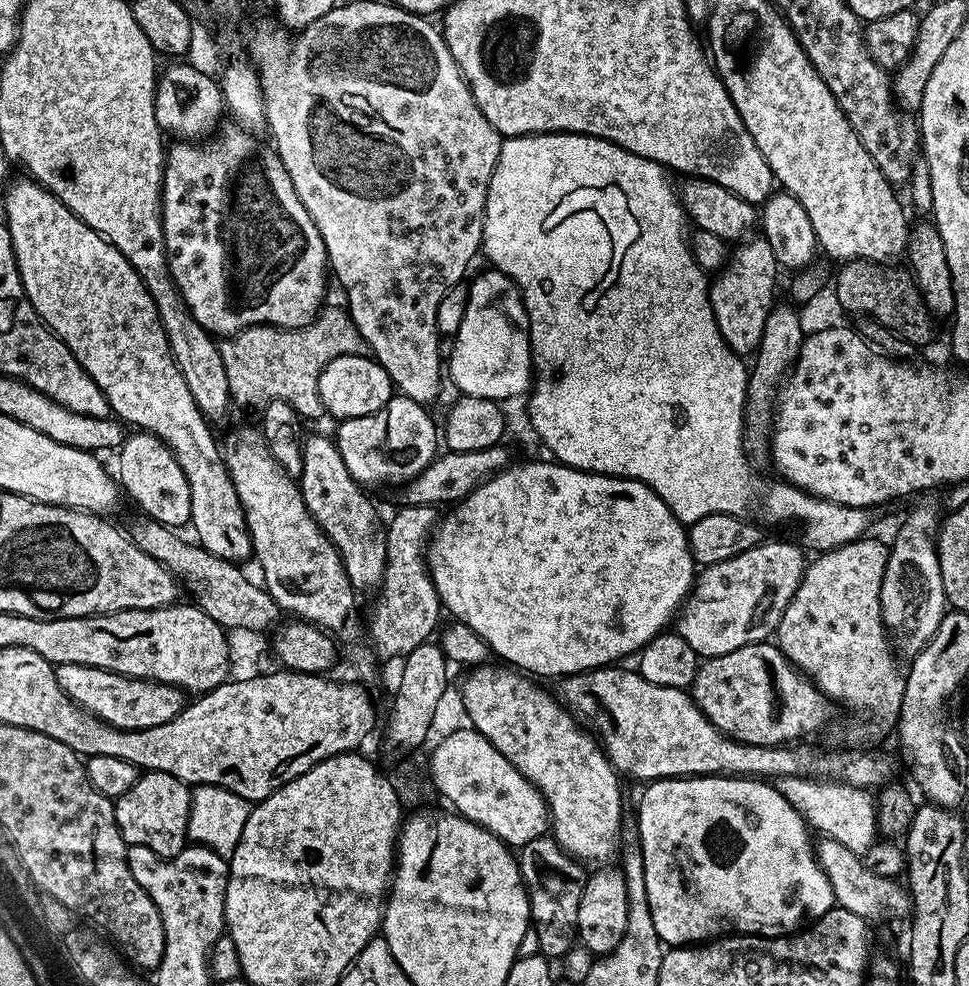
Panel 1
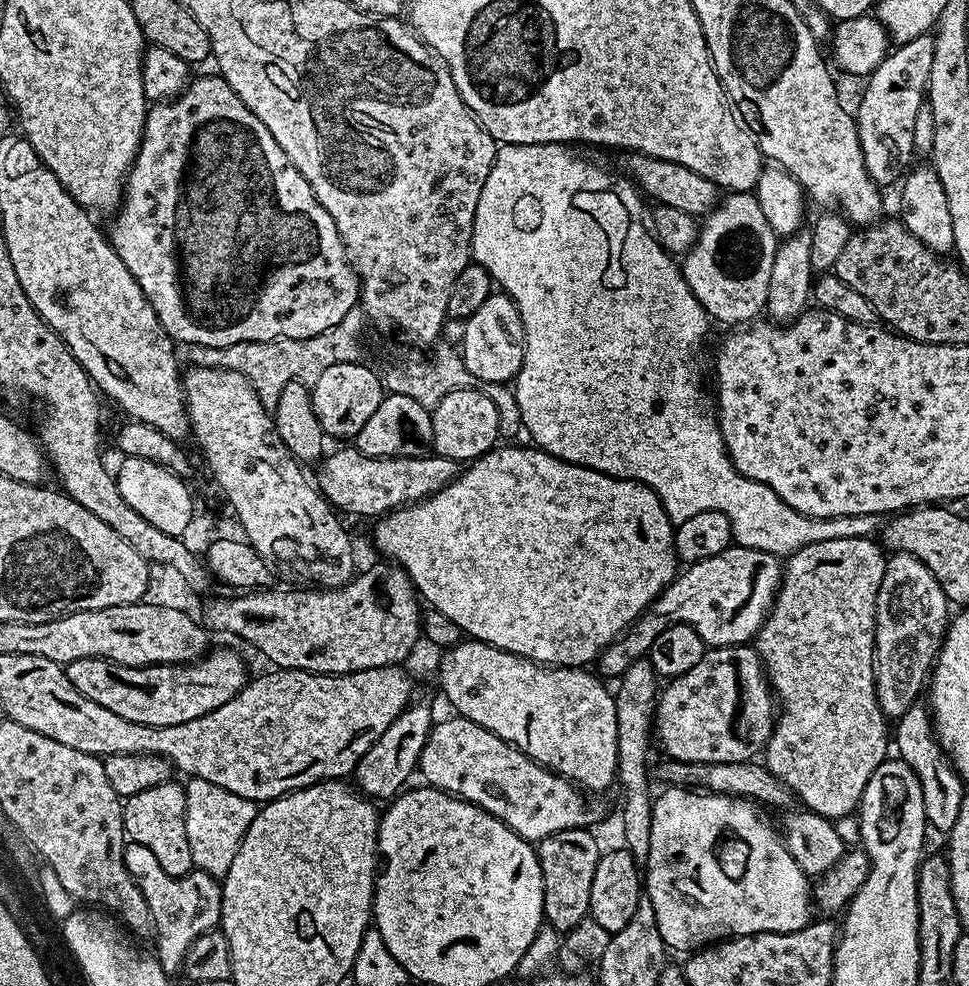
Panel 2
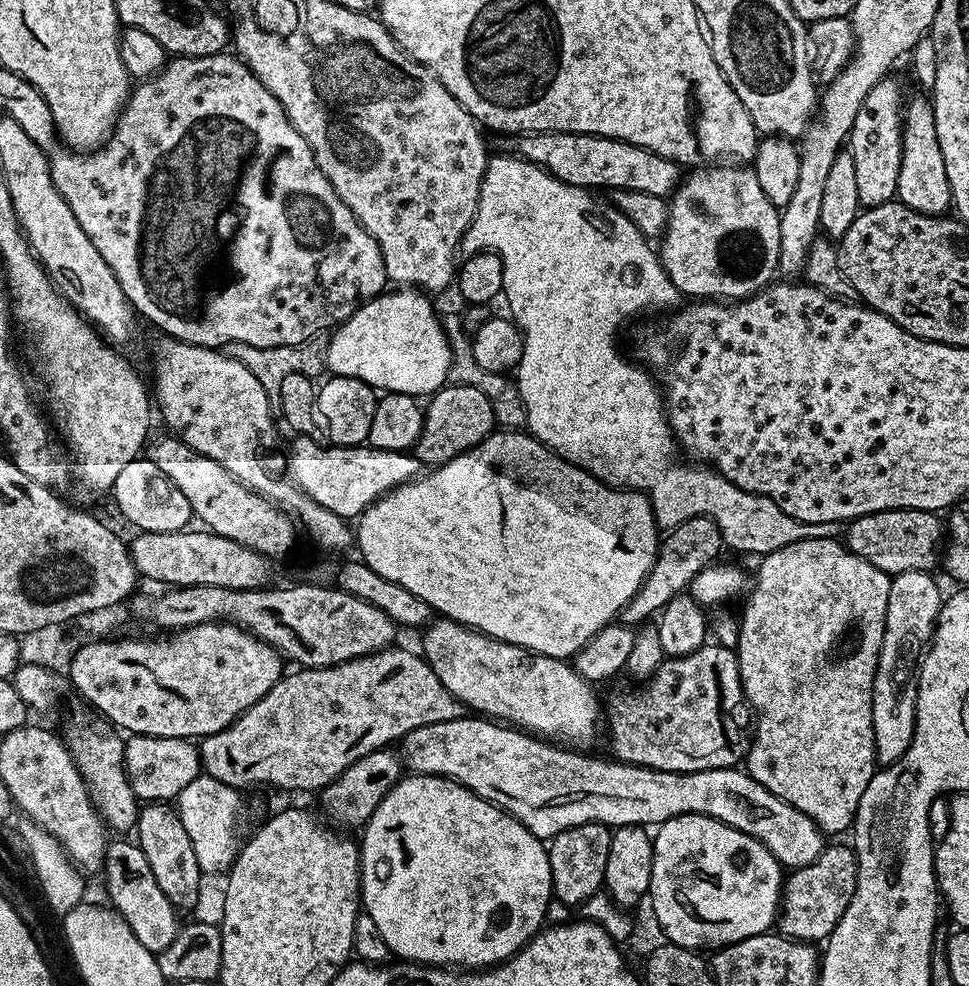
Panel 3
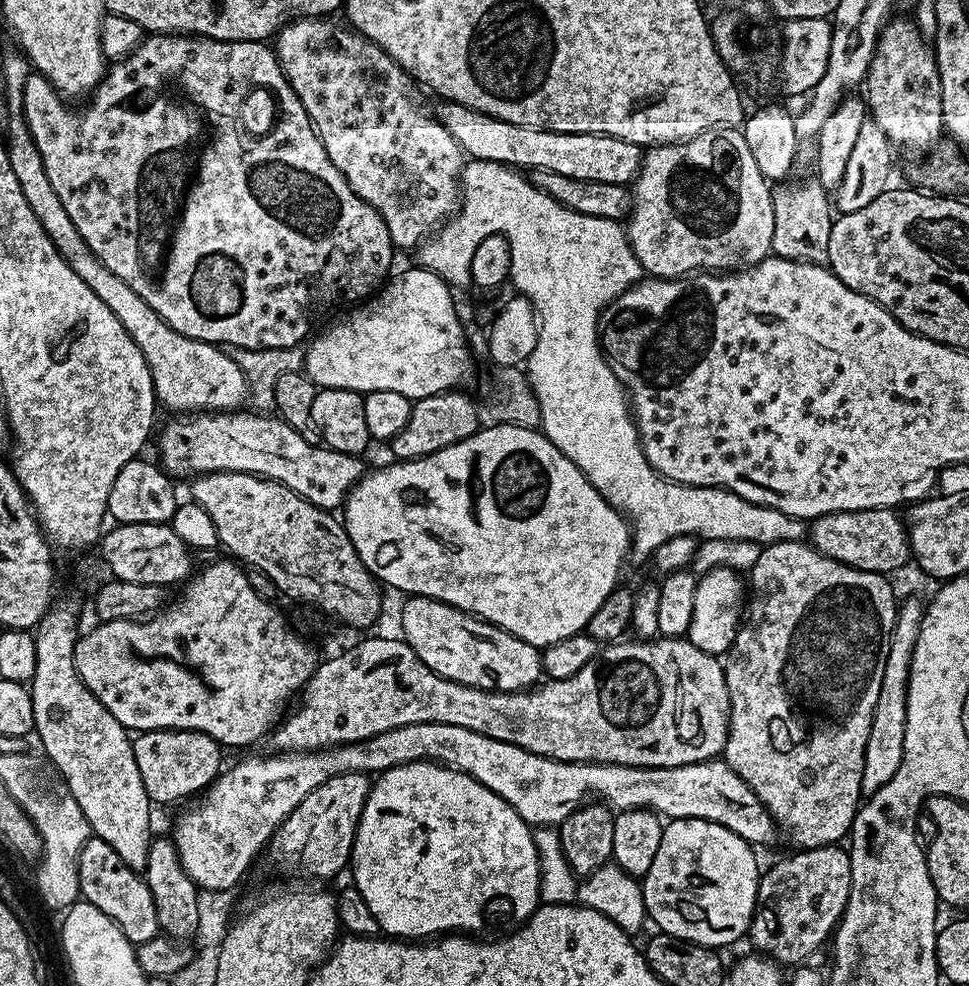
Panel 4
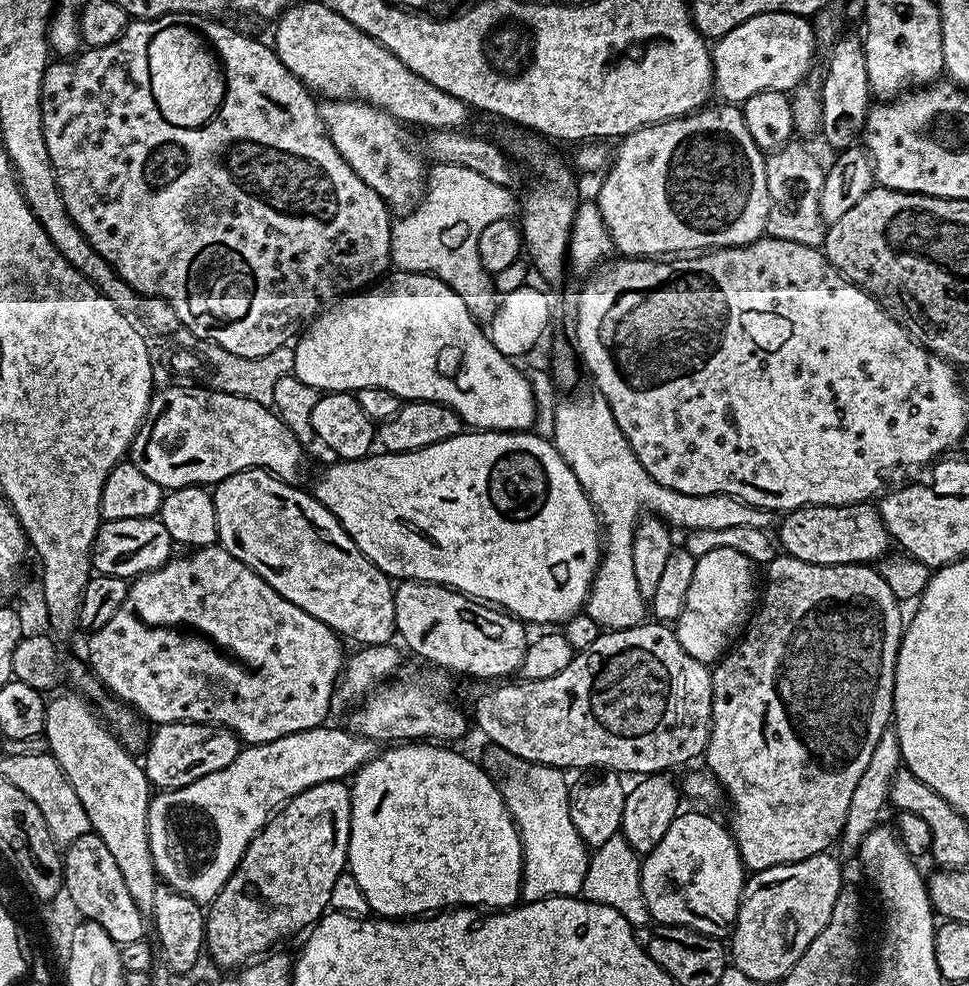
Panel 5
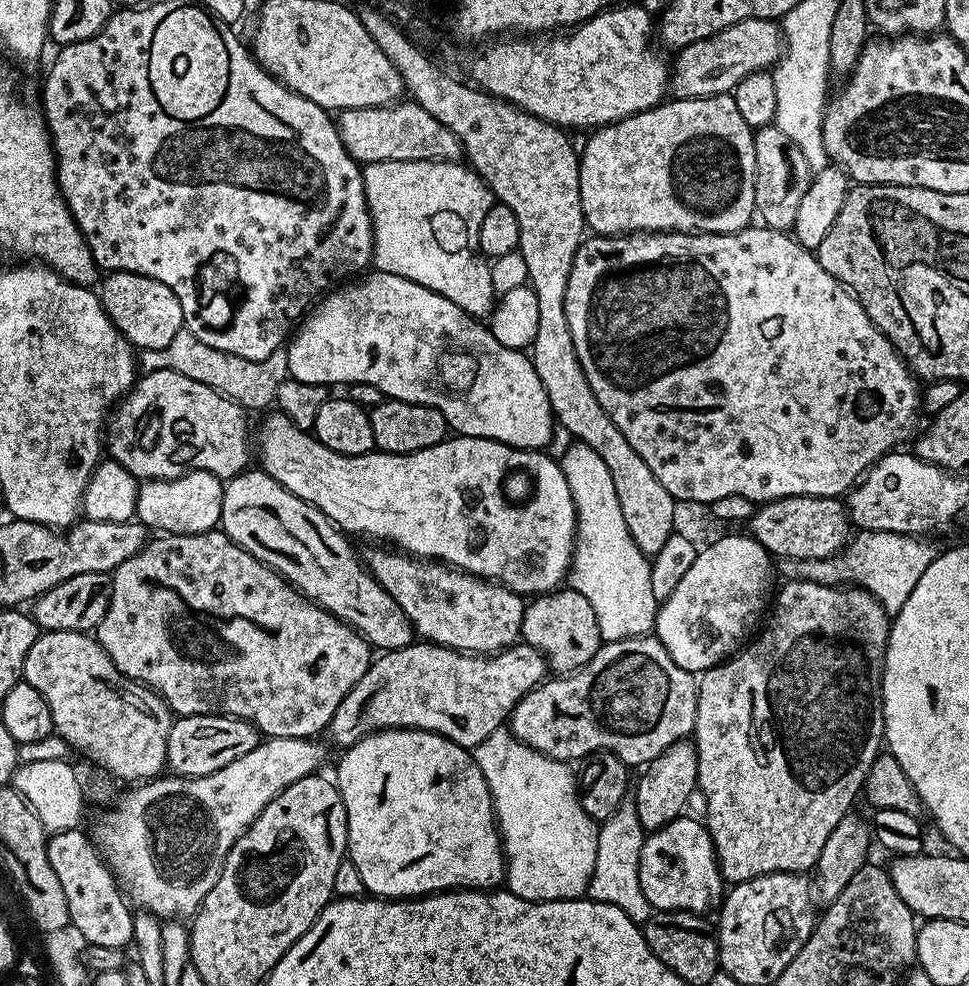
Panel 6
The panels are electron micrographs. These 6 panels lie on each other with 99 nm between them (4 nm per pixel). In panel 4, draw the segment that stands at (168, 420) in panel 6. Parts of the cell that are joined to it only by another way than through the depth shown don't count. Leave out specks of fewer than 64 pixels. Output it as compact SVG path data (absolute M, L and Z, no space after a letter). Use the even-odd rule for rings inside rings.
M259 411L197 412L180 414L160 432L158 463L169 476L195 478L205 472L250 472L286 485L306 502L336 510L365 475L363 459L317 442L311 444L298 430L272 414Z

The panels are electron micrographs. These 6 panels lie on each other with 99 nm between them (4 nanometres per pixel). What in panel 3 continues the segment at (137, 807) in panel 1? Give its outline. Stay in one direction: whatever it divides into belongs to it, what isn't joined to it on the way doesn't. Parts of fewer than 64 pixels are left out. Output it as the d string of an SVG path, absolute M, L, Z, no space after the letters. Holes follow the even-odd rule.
M168 802L145 803L137 815L134 836L142 854L146 854L146 862L150 862L150 871L158 881L162 894L170 898L177 910L192 910L198 902L201 871L194 844L190 842L190 835L186 834L186 829L182 826L177 809Z

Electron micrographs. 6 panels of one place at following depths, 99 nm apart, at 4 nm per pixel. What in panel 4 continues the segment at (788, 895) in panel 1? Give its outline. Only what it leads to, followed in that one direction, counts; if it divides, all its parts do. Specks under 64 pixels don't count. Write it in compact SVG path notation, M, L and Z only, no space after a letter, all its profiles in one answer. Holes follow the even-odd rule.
M686 818L668 820L664 824L662 842L650 870L642 877L644 901L648 911L647 919L657 924L659 931L691 944L701 944L703 948L721 950L727 944L749 935L752 915L756 912L758 886L762 867L756 861L753 845L747 844L738 834L726 830L726 826L709 820Z

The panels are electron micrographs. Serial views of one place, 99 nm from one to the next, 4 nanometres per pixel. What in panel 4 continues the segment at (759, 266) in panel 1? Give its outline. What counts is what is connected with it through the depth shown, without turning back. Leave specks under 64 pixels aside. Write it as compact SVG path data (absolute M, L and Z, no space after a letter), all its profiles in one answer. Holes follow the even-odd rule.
M721 126L683 140L681 144L649 147L630 191L633 198L632 211L626 221L628 241L649 277L675 280L701 270L739 270L762 262L772 252L772 188L762 170L758 170L739 127Z

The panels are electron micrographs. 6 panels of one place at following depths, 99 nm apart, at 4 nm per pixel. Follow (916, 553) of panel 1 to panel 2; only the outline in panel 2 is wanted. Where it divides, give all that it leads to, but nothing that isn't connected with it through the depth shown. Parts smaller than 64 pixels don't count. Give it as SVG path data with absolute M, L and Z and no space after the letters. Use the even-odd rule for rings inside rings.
M908 552L891 553L878 586L874 661L878 706L889 721L898 721L921 697L949 623L950 605L934 574Z

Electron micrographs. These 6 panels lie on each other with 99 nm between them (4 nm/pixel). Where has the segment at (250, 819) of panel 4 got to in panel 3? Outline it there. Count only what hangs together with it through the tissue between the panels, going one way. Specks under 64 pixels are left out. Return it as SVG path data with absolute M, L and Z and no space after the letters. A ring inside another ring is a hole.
M465 714L450 722L434 722L430 726L418 726L399 741L398 755L409 773L421 776L448 776L464 784L483 800L499 806L503 812L522 822L541 838L551 838L562 830L570 830L583 824L605 824L610 829L659 826L675 816L698 814L709 816L766 846L780 864L781 869L795 870L810 866L826 847L825 833L802 810L790 806L782 798L770 794L766 786L758 783L747 771L739 767L702 770L701 772L663 772L643 768L640 764L625 764L622 760L599 760L580 750L569 750L543 738L537 738L521 729L511 727L491 718Z

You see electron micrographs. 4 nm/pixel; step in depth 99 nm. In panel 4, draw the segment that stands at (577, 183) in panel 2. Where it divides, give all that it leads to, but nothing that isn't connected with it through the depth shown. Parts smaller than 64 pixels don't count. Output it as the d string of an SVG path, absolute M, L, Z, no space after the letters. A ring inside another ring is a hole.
M469 159L467 163L465 163L464 169L460 172L460 195L462 199L455 215L445 219L439 231L429 236L423 244L419 245L419 267L429 268L432 272L438 273L453 289L459 290L459 288L469 287L469 285L472 284L470 258L474 258L474 250L478 247L478 242L482 242L482 238L490 238L490 234L494 234L495 232L501 232L501 234L508 239L510 242L510 262L512 263L512 275L510 277L511 287L516 287L515 291L519 293L519 295L526 297L538 313L540 333L536 339L534 350L530 353L526 361L526 373L529 382L532 384L533 393L537 396L538 406L541 407L540 428L544 435L548 437L548 440L554 442L554 446L558 446L558 450L562 450L562 454L566 454L566 458L570 458L570 462L574 462L578 466L578 470L582 470L582 474L586 474L586 478L596 487L598 494L602 494L602 498L606 498L606 502L610 502L610 506L614 506L620 512L623 512L625 517L630 521L632 530L631 559L633 561L635 559L647 561L652 553L655 552L656 548L662 546L662 542L670 542L670 538L678 538L679 536L695 536L701 541L741 540L744 544L756 544L755 546L777 544L783 540L804 540L806 536L806 524L803 520L798 520L794 516L787 516L778 510L767 508L761 504L746 502L738 494L734 494L725 488L695 488L689 484L676 484L672 480L665 480L664 477L657 474L650 466L650 462L646 458L646 454L640 445L640 435L636 429L635 419L630 415L628 394L618 382L614 370L610 370L608 359L600 350L600 316L604 313L604 307L618 299L626 290L630 290L634 285L639 284L645 275L643 266L638 262L638 258L630 246L625 225L614 220L607 220L606 218L594 218L590 214L578 214L574 210L570 210L566 206L559 204L554 198L550 198L550 194L538 190L538 186L534 186L531 179L529 179L523 171L509 168L506 164L490 162L489 160Z

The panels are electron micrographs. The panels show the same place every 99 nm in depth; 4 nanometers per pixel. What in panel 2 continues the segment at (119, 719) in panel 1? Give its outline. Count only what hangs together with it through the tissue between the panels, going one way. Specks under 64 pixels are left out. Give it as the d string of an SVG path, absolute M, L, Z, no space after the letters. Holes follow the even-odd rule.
M227 646L209 651L190 664L148 664L145 668L131 668L112 660L82 658L70 662L66 671L70 682L86 698L114 710L118 718L130 718L130 722L142 722L146 726L178 726L182 722L194 722L202 714L226 706L250 679L244 669L239 651Z

